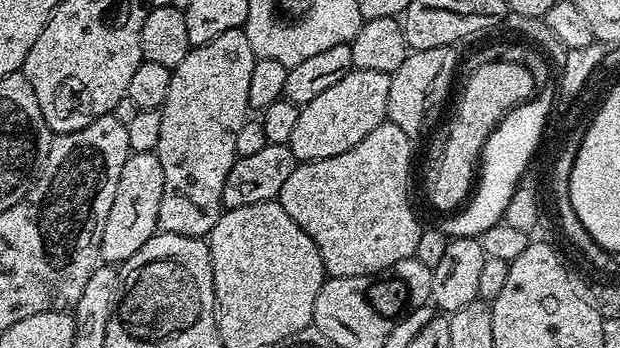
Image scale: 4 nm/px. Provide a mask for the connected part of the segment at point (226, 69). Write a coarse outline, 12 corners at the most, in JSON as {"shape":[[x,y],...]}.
{"shape":[[244,30],[172,68],[158,232],[223,210],[257,60]]}

